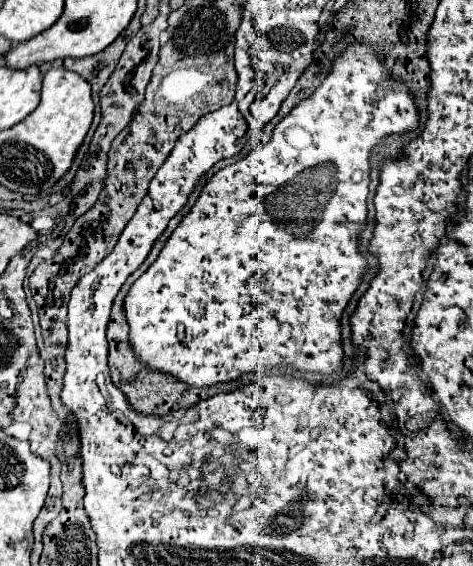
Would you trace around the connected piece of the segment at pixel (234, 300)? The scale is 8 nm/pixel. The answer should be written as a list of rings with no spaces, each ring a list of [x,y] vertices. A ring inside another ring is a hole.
[[[353,42],[347,44],[345,50],[333,60],[329,72],[325,74],[319,88],[305,100],[301,100],[273,130],[273,136],[261,148],[251,150],[245,158],[237,160],[231,166],[221,168],[213,174],[213,178],[201,188],[193,208],[181,218],[181,224],[173,230],[167,238],[159,258],[143,272],[129,288],[123,310],[129,324],[129,346],[139,362],[161,374],[169,374],[179,382],[191,388],[205,388],[215,384],[225,384],[239,380],[243,374],[261,372],[263,368],[273,366],[293,366],[305,372],[319,372],[331,376],[333,372],[341,370],[343,362],[343,344],[341,344],[341,316],[351,300],[353,292],[359,288],[363,274],[367,272],[367,260],[359,252],[359,232],[367,226],[367,194],[369,194],[369,156],[373,148],[391,134],[401,134],[405,130],[415,130],[419,126],[419,112],[415,96],[409,88],[395,80],[391,72],[383,66],[377,46],[367,42]],[[241,220],[237,228],[235,222]]]

